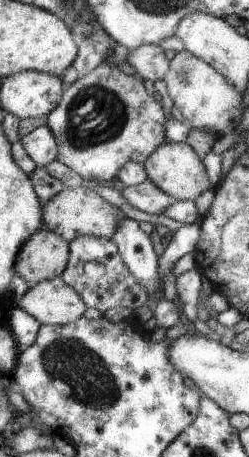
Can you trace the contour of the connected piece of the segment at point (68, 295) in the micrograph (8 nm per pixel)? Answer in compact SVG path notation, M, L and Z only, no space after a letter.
M61 276L30 284L18 301L19 307L42 325L62 326L74 322L87 309L82 297Z

